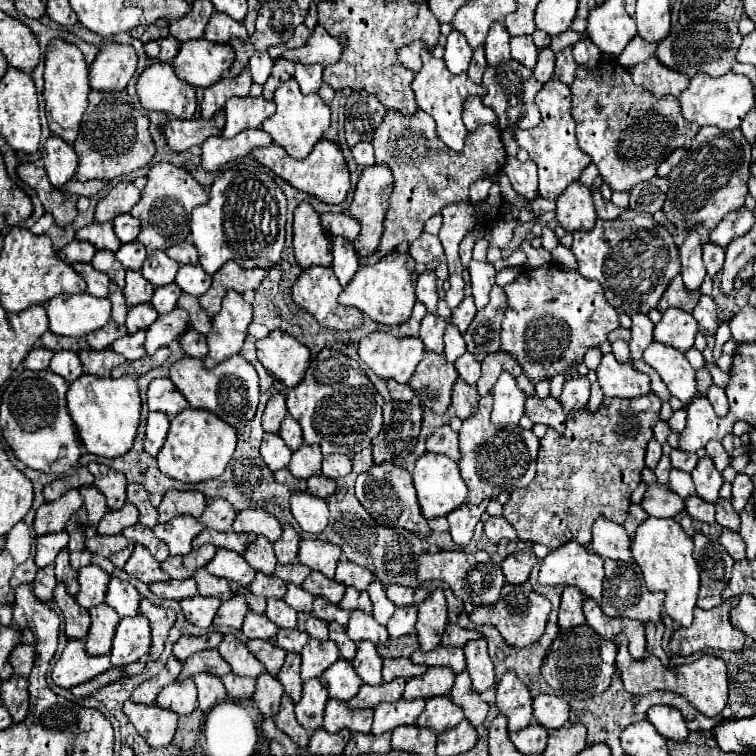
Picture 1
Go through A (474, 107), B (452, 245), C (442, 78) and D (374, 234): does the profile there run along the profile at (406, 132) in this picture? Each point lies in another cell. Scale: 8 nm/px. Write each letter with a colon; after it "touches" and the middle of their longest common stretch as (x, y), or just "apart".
A: touches (482, 123)
B: touches (452, 203)
C: touches (439, 136)
D: touches (388, 207)

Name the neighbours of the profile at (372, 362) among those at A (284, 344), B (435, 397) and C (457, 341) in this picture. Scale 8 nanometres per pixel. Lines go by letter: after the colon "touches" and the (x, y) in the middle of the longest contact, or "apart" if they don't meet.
A: apart
B: touches (416, 367)
C: apart

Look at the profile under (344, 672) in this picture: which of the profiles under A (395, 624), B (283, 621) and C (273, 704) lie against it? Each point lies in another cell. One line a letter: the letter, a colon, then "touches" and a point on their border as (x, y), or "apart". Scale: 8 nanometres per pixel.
A: apart
B: apart
C: apart

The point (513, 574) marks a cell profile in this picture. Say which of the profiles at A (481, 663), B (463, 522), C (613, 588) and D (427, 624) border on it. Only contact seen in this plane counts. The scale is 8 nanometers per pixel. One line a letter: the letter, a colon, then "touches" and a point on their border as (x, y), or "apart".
A: apart
B: apart
C: apart
D: apart

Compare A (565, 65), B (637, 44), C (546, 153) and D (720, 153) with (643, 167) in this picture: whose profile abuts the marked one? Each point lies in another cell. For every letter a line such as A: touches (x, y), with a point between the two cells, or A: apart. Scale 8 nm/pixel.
A: touches (575, 76)
B: touches (621, 64)
C: touches (575, 128)
D: touches (693, 137)

